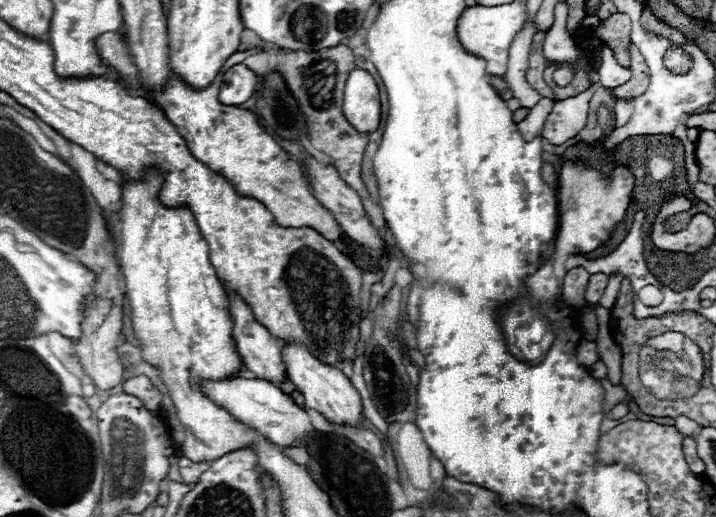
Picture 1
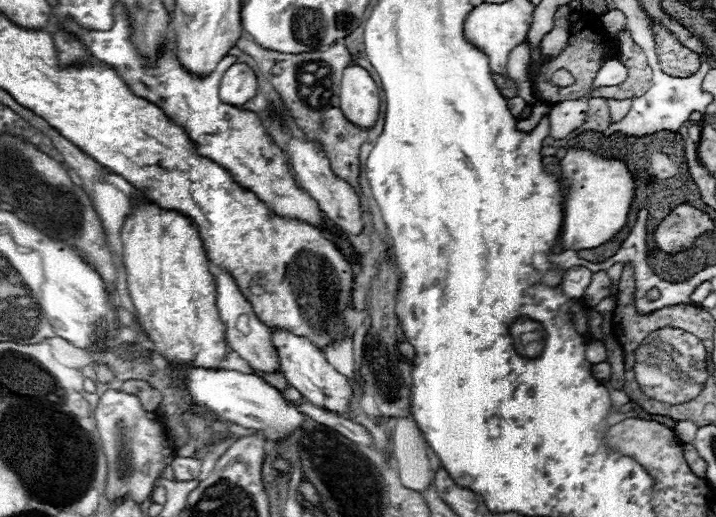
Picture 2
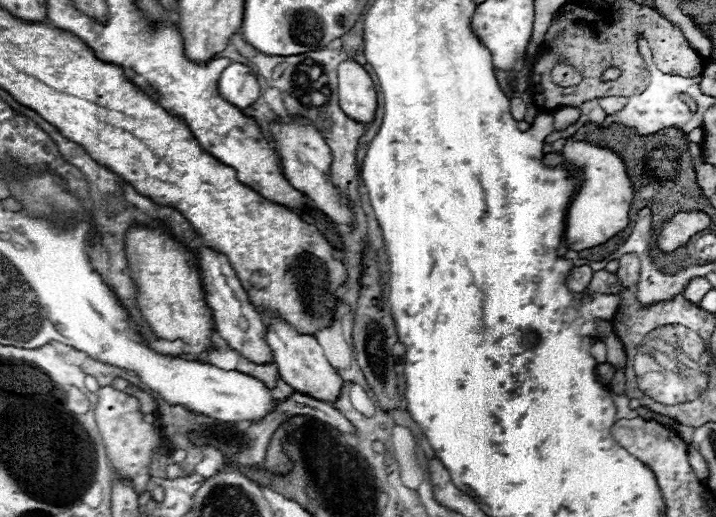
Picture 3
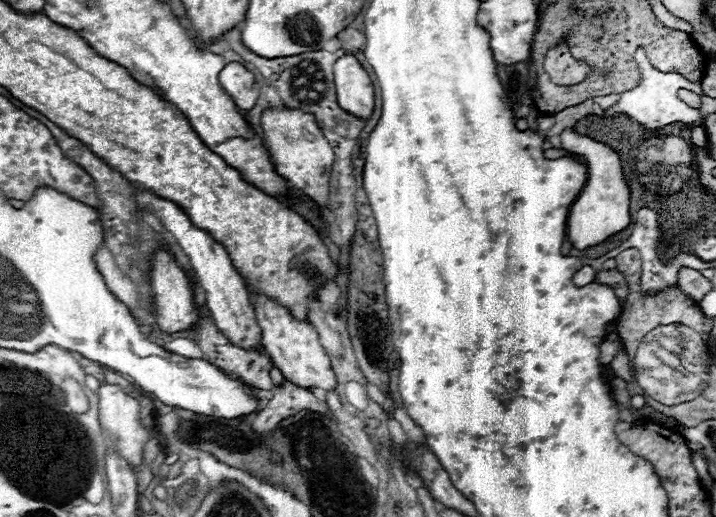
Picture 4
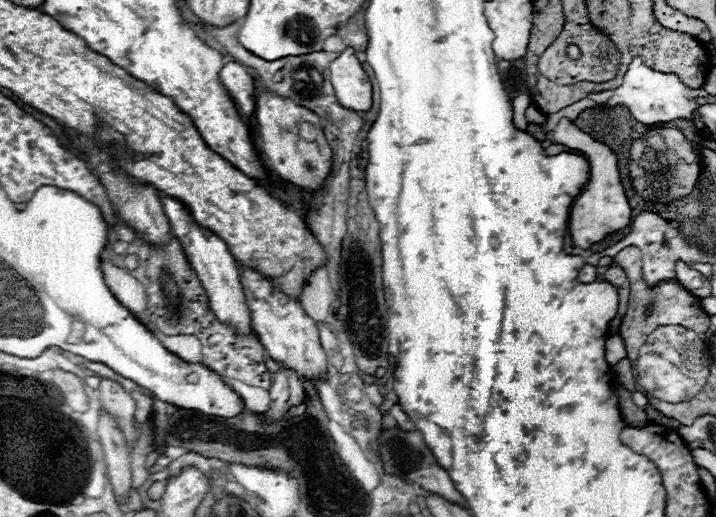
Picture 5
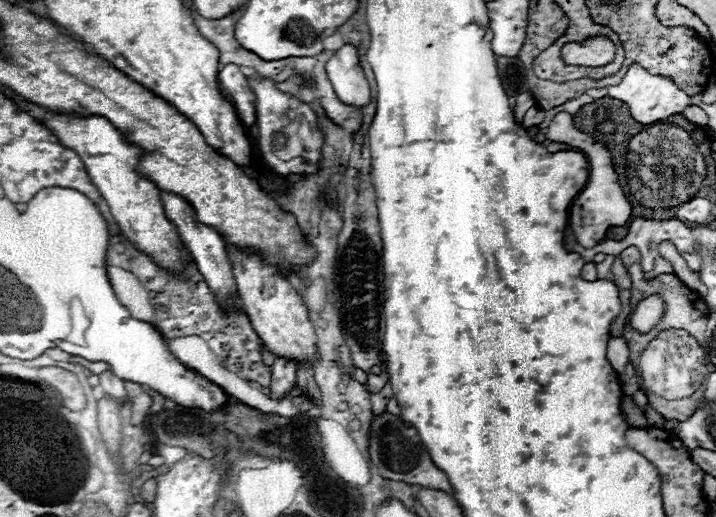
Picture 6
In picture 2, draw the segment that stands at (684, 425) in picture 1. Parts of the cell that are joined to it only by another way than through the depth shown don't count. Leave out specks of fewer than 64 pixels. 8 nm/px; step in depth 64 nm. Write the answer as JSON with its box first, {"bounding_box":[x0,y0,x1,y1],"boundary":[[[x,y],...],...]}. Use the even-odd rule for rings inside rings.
{"bounding_box":[674,420,698,442],"boundary":[[[678,420],[674,430],[676,430],[676,434],[678,434],[678,438],[682,442],[692,442],[696,432],[698,432],[698,426],[694,422],[690,422],[690,420]]]}

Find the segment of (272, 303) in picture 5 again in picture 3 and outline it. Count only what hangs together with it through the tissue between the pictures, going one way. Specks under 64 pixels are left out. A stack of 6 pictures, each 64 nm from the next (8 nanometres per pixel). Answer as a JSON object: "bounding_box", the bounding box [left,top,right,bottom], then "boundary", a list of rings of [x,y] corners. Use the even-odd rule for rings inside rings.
{"bounding_box":[262,312,342,404],"boundary":[[[262,312],[262,322],[268,326],[268,334],[266,334],[266,344],[272,348],[274,352],[274,362],[280,370],[280,376],[286,384],[290,384],[294,390],[308,394],[316,400],[334,404],[340,394],[342,394],[342,378],[340,374],[328,364],[322,346],[318,344],[318,340],[310,334],[298,334],[290,324]]]}

